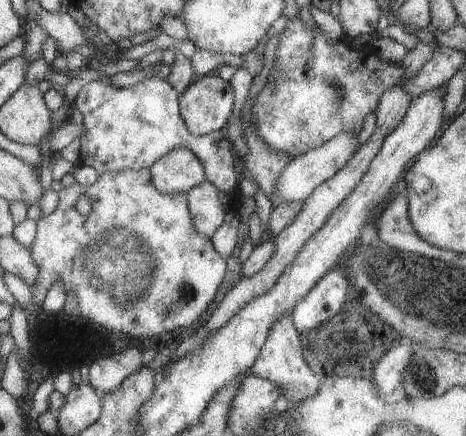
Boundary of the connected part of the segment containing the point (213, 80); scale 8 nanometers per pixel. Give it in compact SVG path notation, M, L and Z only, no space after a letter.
M209 74L195 78L180 96L181 117L195 137L222 131L231 119L233 91L221 77Z

